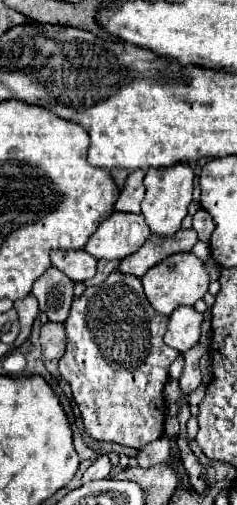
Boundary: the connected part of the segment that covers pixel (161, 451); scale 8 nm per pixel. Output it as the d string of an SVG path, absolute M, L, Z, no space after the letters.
M161 436L159 440L147 444L145 448L139 450L139 466L147 468L147 466L155 466L159 462L165 462L169 458L169 452L171 452L171 442L167 436Z

